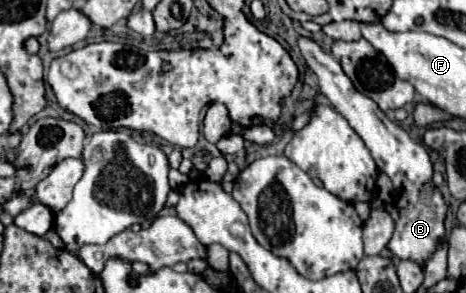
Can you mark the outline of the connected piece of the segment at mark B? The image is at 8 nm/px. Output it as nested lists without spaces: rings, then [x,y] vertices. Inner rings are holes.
[[[299,38],[299,48],[307,60],[307,66],[315,72],[319,80],[319,90],[329,98],[333,108],[349,122],[349,126],[365,142],[379,172],[387,174],[393,182],[399,220],[395,222],[395,232],[387,246],[389,252],[399,260],[411,260],[417,262],[419,266],[425,266],[427,260],[437,250],[441,238],[445,236],[445,216],[447,216],[447,204],[443,200],[443,194],[431,182],[433,164],[429,160],[427,148],[413,142],[409,134],[399,124],[391,122],[371,98],[357,92],[351,80],[341,70],[339,62],[331,54],[323,52],[317,42],[309,38]]]

